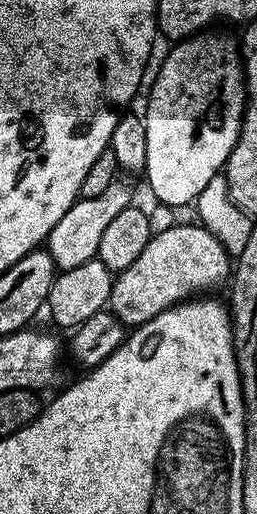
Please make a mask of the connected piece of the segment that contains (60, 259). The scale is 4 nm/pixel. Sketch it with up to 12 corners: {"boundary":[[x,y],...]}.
{"boundary":[[113,180],[55,222],[45,248],[58,271],[96,259],[100,239],[134,203]]}

